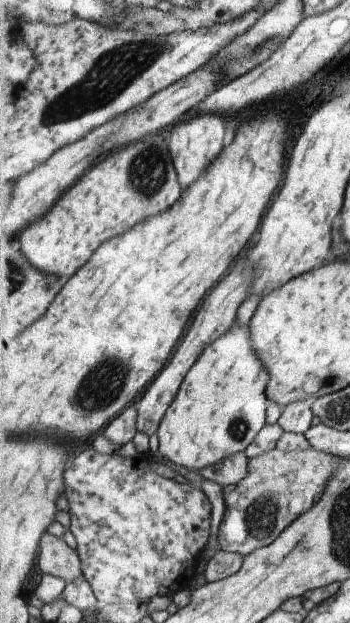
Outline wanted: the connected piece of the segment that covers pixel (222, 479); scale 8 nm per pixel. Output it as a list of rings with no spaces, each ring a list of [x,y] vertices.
[[[243,451],[214,464],[205,475],[225,489],[249,476],[250,461],[248,454]]]

